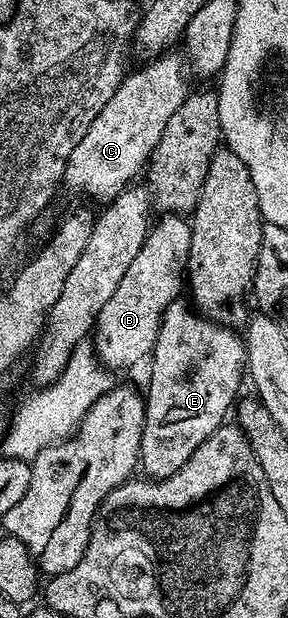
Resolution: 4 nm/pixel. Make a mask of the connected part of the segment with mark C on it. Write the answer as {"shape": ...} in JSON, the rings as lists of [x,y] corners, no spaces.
{"shape":[[[170,50],[161,56],[155,56],[143,68],[134,73],[123,75],[120,86],[104,110],[92,118],[88,134],[72,150],[66,160],[66,169],[62,175],[62,184],[82,196],[91,196],[94,200],[109,202],[118,197],[124,189],[131,187],[134,175],[141,173],[150,163],[150,155],[168,126],[168,118],[185,102],[187,73],[184,60],[177,51]]]}

